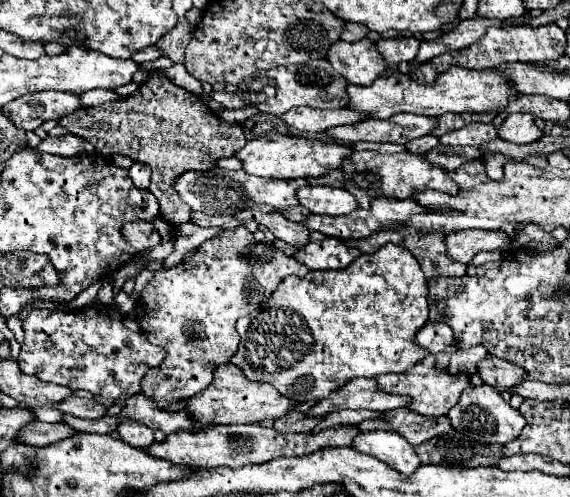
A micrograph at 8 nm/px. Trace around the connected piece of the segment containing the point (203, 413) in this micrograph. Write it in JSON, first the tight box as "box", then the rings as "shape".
{"box":[169,363,299,425],"shape":[[[225,363],[225,365],[219,365],[215,369],[213,381],[207,389],[203,389],[201,393],[189,397],[189,401],[181,401],[177,405],[171,405],[169,409],[179,409],[181,405],[189,405],[189,409],[193,409],[193,415],[197,417],[197,421],[237,425],[237,423],[261,423],[265,419],[285,417],[285,413],[295,409],[299,403],[285,397],[285,395],[281,395],[269,383],[249,381],[237,365]]]}

